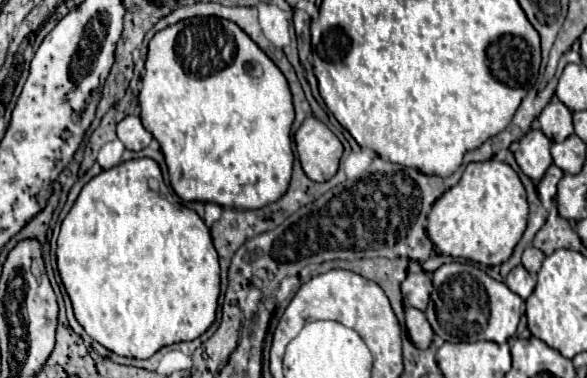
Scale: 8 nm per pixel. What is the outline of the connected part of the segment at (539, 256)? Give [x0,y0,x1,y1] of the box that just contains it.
[522,247,544,273]

